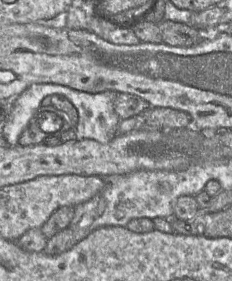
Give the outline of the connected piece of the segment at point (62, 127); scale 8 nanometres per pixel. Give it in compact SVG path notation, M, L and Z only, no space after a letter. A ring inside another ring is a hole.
M52 104L41 106L19 138L19 145L31 146L44 143L51 136L60 136L73 128L67 114Z

